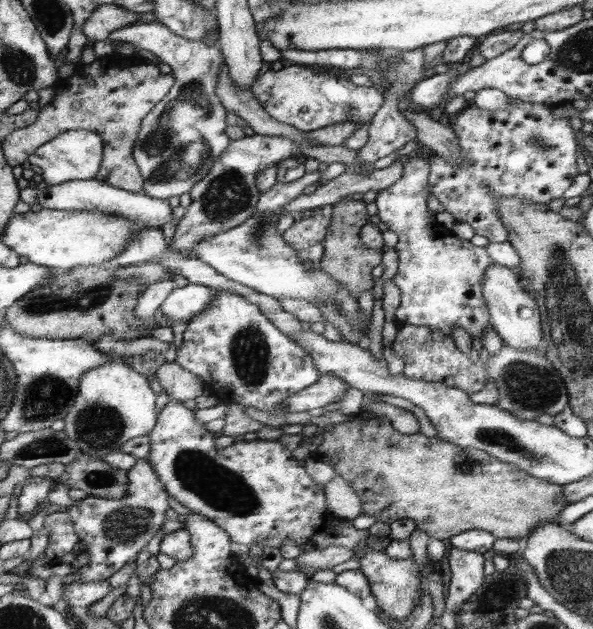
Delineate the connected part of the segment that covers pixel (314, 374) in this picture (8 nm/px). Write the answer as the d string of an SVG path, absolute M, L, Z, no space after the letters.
M216 290L206 310L187 321L183 342L176 350L174 362L200 377L209 390L225 403L238 402L242 406L249 405L269 415L280 416L287 413L288 411L280 410L283 401L321 379L321 371L315 365L314 358L303 346L287 337L258 305L242 294L229 290Z

